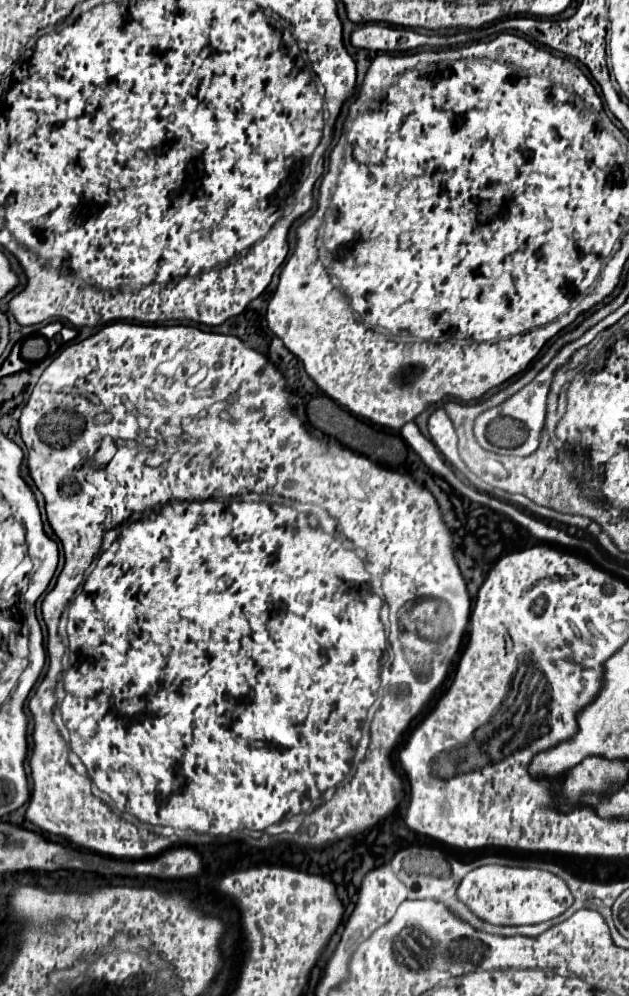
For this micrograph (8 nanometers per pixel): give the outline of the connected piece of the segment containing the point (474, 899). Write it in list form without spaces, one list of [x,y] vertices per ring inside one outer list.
[[[480,866],[468,872],[458,886],[458,898],[482,920],[498,926],[510,924],[540,924],[560,916],[574,898],[566,882],[548,870],[514,868],[514,866]]]

